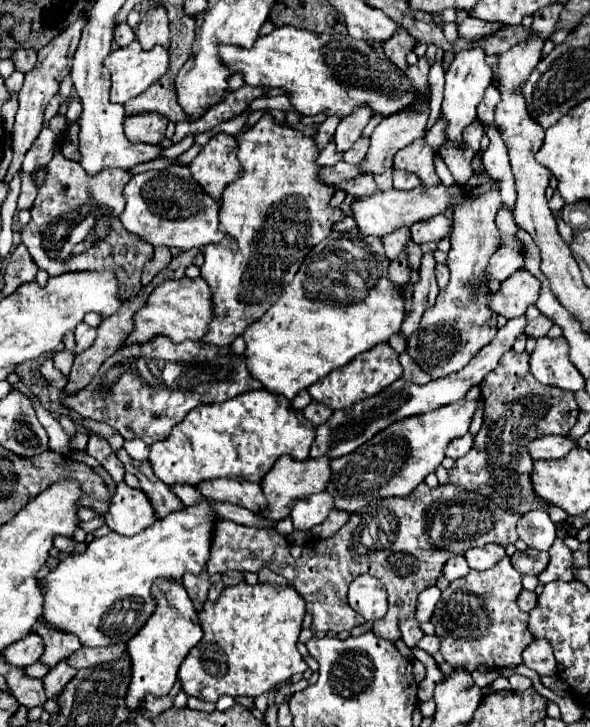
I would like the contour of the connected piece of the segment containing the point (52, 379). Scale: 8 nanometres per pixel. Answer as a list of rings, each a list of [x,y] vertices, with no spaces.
[[[47,358],[44,361],[40,368],[40,372],[47,379],[49,385],[60,391],[62,391],[67,384],[67,378],[55,368],[52,358]]]

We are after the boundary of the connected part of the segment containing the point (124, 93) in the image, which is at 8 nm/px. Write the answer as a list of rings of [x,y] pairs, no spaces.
[[[132,41],[126,47],[118,47],[116,51],[112,51],[106,57],[106,69],[110,71],[110,79],[112,79],[110,99],[114,103],[124,105],[132,97],[144,93],[150,85],[154,85],[160,77],[164,77],[164,73],[168,71],[168,61],[170,61],[170,51],[168,51],[168,47],[162,47],[162,45],[156,45],[150,51],[144,51],[138,41]]]

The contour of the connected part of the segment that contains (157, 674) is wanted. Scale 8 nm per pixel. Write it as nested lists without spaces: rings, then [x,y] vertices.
[[[156,581],[156,613],[146,621],[144,629],[128,641],[128,655],[132,661],[132,679],[128,685],[126,705],[130,711],[140,709],[144,697],[164,697],[170,693],[172,685],[178,679],[178,669],[188,655],[188,651],[200,643],[202,627],[198,621],[198,611],[194,609],[192,599],[188,597],[184,585],[180,581]]]

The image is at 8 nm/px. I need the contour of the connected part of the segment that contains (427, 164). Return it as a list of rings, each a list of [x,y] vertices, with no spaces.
[[[416,139],[412,145],[398,151],[392,167],[416,173],[422,179],[422,185],[440,183],[440,179],[434,171],[434,151],[424,143],[424,139]]]

